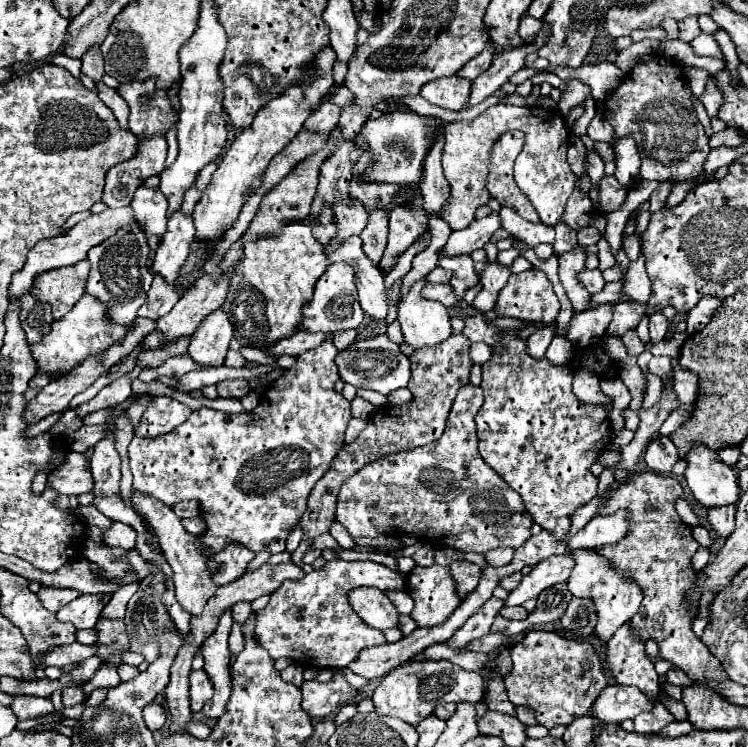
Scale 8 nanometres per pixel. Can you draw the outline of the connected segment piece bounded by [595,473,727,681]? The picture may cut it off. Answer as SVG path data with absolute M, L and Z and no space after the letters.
M641 473L611 489L597 515L611 515L619 509L625 509L629 513L629 531L623 541L601 545L595 551L605 557L615 569L627 573L643 591L639 613L635 613L631 619L635 633L639 633L643 641L655 639L659 645L659 655L671 665L687 671L697 681L727 679L721 663L691 631L695 609L687 609L683 597L685 589L691 589L691 585L695 585L691 557L699 549L699 543L693 539L691 527L685 525L675 511L675 501L681 497L681 483L675 477L663 477L657 473Z

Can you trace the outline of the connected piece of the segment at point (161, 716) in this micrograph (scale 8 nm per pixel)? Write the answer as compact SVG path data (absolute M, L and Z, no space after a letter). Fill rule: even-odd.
M149 703L149 705L145 705L145 709L143 709L143 719L145 719L145 725L151 729L151 731L159 731L159 729L163 729L163 725L165 725L165 721L167 721L167 711L165 711L165 707L163 705L159 705L159 703Z

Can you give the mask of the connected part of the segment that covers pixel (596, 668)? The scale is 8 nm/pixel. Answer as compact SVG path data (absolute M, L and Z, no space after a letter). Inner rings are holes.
M527 631L525 639L509 649L513 671L503 677L509 701L513 705L531 707L539 725L547 729L569 725L583 717L607 685L603 663L591 643L573 641L549 631Z

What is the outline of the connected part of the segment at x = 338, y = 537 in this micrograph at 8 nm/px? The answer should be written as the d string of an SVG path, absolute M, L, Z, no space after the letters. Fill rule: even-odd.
M333 521L331 523L331 529L329 529L329 533L335 537L335 541L343 547L343 549L353 549L355 547L355 541L353 541L353 537L347 533L347 529L339 523L339 521Z

